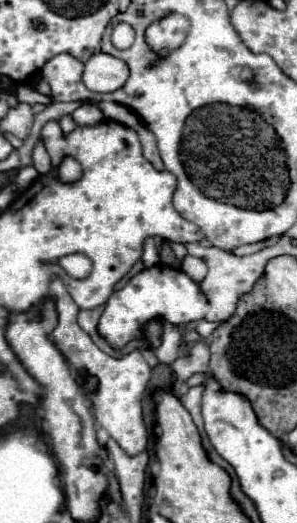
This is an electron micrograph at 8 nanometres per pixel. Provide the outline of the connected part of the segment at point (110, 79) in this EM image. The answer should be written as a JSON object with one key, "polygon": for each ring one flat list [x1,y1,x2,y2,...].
{"polygon":[[96,53,84,65,83,83,96,93,112,93,126,83,128,69,126,63,108,53]]}

